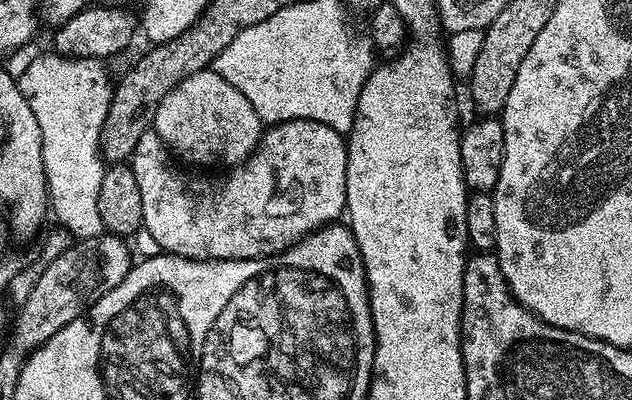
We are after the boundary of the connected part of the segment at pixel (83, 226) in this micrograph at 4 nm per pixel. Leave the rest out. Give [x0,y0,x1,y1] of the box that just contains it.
[17,53,114,240]

